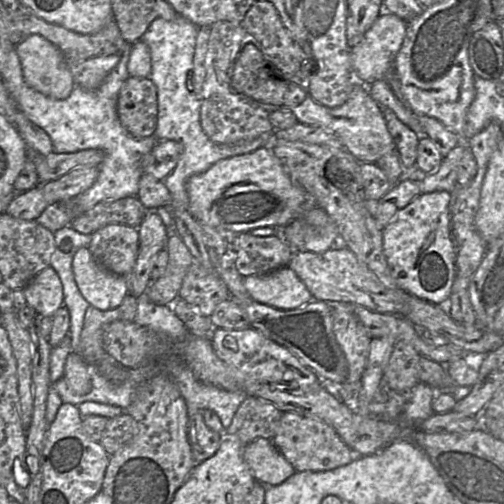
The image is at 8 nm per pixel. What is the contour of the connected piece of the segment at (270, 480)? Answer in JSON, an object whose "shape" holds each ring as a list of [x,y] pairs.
{"shape":[[[257,438],[246,444],[243,458],[255,480],[265,486],[279,485],[295,472],[271,439]]]}

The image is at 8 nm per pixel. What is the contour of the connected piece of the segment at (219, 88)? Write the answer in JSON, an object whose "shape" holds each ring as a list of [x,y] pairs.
{"shape":[[[219,21],[211,26],[205,60],[206,77],[200,94],[200,122],[208,138],[218,144],[250,141],[263,133],[275,131],[269,120],[269,112],[253,105],[233,88],[232,59],[243,38],[244,30],[241,25]]]}

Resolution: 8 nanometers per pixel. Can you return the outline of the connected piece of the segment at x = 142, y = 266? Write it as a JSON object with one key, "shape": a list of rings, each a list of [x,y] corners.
{"shape":[[[148,212],[138,227],[139,251],[131,276],[132,290],[135,297],[145,293],[151,282],[151,270],[156,255],[166,248],[169,230],[161,217],[155,212]]]}

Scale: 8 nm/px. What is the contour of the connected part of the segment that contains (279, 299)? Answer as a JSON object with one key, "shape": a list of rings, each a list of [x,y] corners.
{"shape":[[[288,266],[263,275],[245,276],[243,284],[254,301],[278,309],[299,308],[313,299],[304,283]]]}

